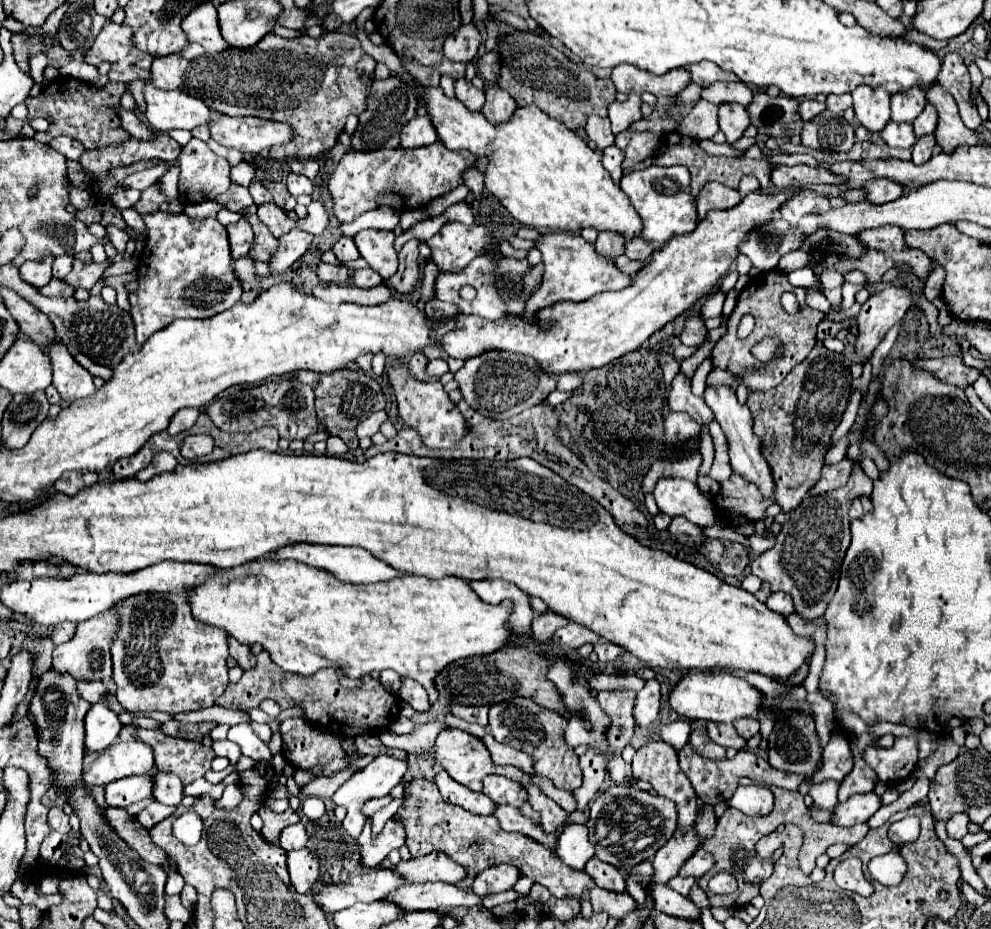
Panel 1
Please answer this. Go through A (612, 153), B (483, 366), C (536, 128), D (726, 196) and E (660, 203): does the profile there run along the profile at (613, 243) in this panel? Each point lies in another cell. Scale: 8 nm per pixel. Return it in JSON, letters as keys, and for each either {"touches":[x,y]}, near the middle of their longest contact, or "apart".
{"A":"apart","B":"apart","C":{"touches":[613,232]},"D":"apart","E":"apart"}

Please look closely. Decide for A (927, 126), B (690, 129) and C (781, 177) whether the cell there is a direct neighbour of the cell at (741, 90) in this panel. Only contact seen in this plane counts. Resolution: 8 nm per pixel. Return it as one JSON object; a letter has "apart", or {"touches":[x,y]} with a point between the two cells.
{"A":"apart","B":{"touches":[709,101]},"C":"apart"}

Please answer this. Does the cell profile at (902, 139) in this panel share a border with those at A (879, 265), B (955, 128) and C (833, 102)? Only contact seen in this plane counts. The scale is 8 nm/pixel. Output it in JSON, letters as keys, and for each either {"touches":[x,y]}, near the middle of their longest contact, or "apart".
{"A":"apart","B":"apart","C":"apart"}

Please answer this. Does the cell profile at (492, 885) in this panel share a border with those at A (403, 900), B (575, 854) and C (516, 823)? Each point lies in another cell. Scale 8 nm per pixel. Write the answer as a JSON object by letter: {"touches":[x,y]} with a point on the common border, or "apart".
{"A":{"touches":[478,894]},"B":"apart","C":"apart"}

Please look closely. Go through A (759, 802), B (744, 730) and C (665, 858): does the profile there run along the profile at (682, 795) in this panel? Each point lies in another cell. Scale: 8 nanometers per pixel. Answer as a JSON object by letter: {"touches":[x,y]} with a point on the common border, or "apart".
{"A":"apart","B":"apart","C":{"touches":[684,831]}}

